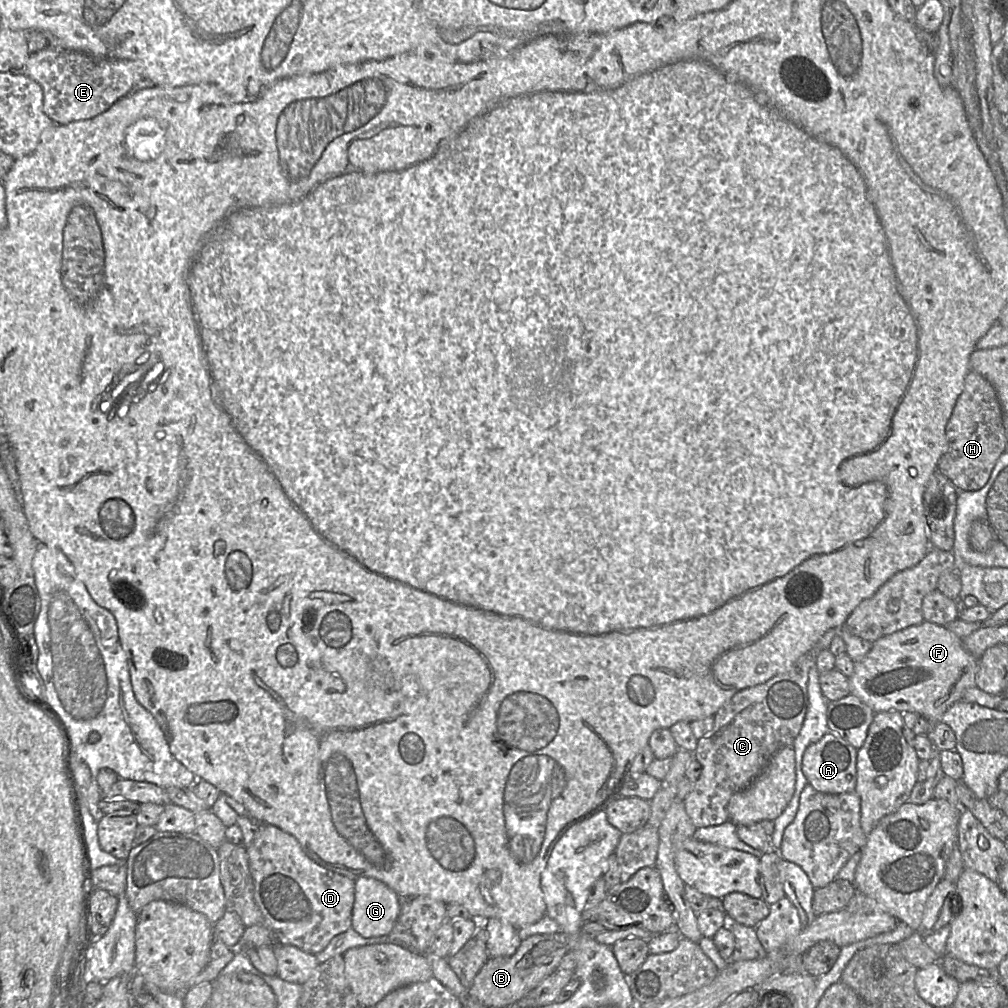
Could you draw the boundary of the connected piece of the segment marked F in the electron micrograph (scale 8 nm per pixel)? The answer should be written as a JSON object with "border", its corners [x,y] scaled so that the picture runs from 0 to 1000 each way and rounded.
{"border":[[[915,618],[878,630],[866,637],[862,647],[851,657],[843,676],[843,688],[867,707],[906,706],[925,719],[956,688],[968,681],[971,654],[955,640],[954,634],[937,620]]]}

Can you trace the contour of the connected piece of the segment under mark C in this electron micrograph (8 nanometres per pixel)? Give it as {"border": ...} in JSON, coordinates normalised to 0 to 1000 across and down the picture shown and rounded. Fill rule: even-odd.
{"border":[[[808,648],[795,651],[779,668],[761,677],[731,687],[711,705],[706,724],[693,733],[688,751],[695,759],[695,768],[687,779],[684,789],[678,794],[680,805],[687,817],[692,822],[709,819],[723,814],[721,800],[725,791],[742,782],[756,766],[764,752],[787,737],[797,719],[802,702],[802,672],[808,661]]]}

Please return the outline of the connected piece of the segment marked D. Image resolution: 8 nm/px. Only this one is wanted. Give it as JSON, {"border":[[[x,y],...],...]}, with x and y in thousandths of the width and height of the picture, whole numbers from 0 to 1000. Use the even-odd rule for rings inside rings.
{"border":[[[256,817],[252,832],[245,840],[245,847],[252,875],[252,893],[274,936],[314,946],[323,940],[331,929],[349,920],[352,873],[315,858],[304,848],[291,828],[269,817]]]}

